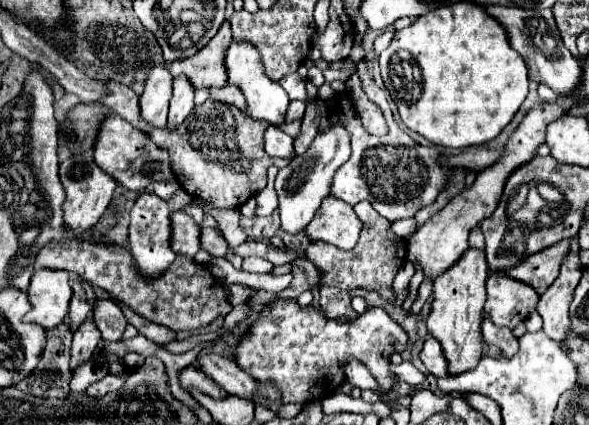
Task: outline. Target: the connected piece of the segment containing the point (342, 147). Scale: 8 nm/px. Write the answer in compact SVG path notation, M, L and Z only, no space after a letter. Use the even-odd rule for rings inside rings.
M334 127L334 131L326 131L314 139L314 145L306 151L306 155L296 155L288 165L284 165L276 175L276 193L278 193L278 211L280 211L280 229L284 233L296 235L306 229L318 211L324 197L330 193L330 179L334 171L346 163L350 157L350 135L346 135L344 127Z

